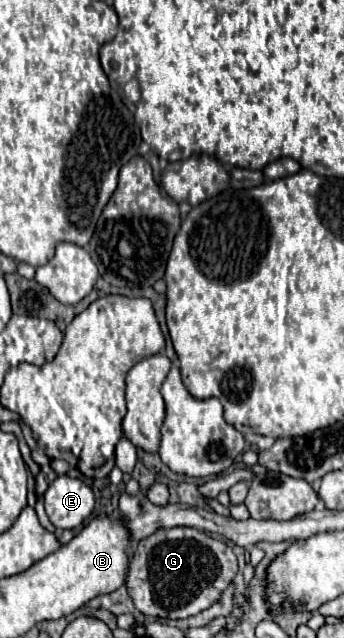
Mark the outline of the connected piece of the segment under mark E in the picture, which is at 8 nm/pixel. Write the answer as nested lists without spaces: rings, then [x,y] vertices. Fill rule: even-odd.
[[[58,476],[44,494],[46,514],[56,530],[80,526],[94,510],[94,492],[78,478]]]

